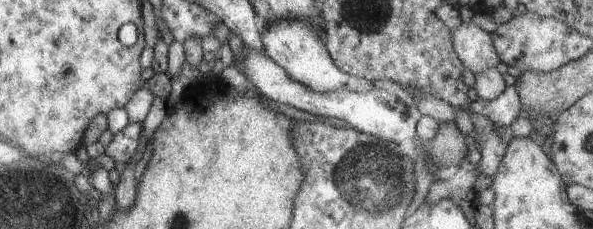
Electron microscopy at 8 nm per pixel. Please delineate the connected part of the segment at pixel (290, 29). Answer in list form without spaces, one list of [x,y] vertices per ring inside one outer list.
[[[299,19],[278,21],[278,23],[272,23],[270,27],[261,26],[265,55],[270,57],[279,67],[282,67],[292,81],[304,85],[306,89],[312,89],[312,91],[318,93],[340,90],[366,93],[370,89],[375,89],[372,82],[344,74],[336,67],[326,50],[326,45],[324,45],[323,33],[324,30],[318,31],[310,23]]]

